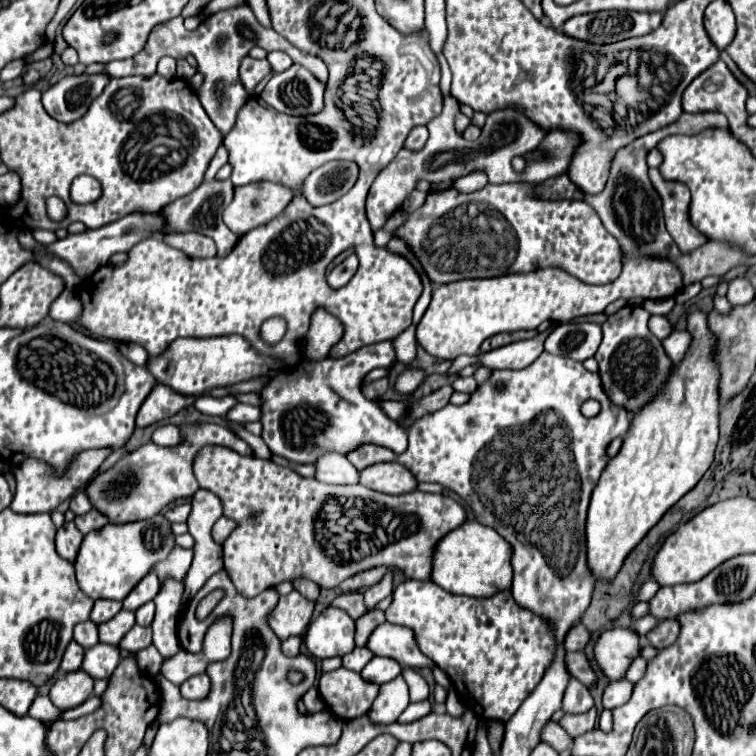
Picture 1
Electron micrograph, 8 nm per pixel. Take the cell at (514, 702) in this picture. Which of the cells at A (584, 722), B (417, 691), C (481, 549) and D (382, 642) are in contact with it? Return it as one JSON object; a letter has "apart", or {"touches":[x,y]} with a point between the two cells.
{"A":"apart","B":"apart","C":{"touches":[467,595]},"D":{"touches":[415,640]}}

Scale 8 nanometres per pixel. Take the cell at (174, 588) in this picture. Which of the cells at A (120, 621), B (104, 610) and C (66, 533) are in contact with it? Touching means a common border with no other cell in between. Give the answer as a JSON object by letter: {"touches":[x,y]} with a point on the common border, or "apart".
{"A":"apart","B":"apart","C":"apart"}

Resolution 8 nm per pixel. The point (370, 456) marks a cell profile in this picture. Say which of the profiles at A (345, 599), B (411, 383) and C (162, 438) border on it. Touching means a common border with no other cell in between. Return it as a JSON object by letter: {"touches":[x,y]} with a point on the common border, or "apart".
{"A":"apart","B":"apart","C":"apart"}

